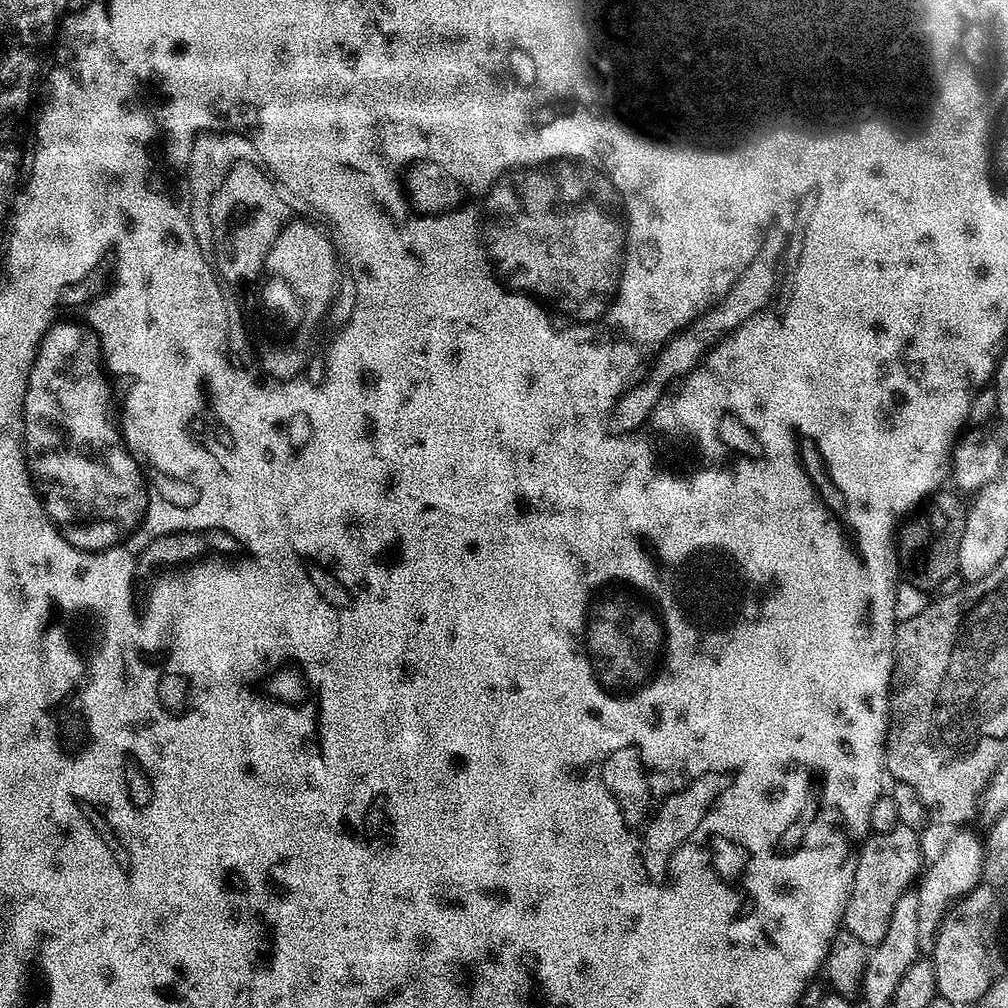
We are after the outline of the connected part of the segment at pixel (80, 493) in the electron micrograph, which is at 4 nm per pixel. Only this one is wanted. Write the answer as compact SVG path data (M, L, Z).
M64 318L53 323L38 346L24 399L24 458L28 462L28 474L32 478L32 486L44 504L46 514L64 535L64 540L70 542L75 548L81 548L83 552L104 552L108 548L123 544L140 527L144 514L148 511L148 485L145 473L141 465L137 464L135 458L125 448L121 429L117 425L115 428L111 418L108 417L108 379L110 376L106 371L100 350L100 340L95 332L83 322L73 322L71 319Z

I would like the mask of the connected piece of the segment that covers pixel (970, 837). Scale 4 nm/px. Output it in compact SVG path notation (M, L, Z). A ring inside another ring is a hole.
M958 828L953 836L947 838L940 853L921 873L914 895L917 898L918 934L923 951L931 951L936 940L937 930L944 921L945 914L956 901L981 883L984 866L983 839L970 831L970 828Z

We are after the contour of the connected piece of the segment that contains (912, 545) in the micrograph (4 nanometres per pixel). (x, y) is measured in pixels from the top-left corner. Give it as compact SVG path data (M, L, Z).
M941 490L931 497L930 503L915 517L917 520L913 524L908 526L906 524L903 527L898 536L898 564L902 569L903 579L907 583L925 590L936 590L939 589L940 583L957 571L959 543L962 541L962 534L966 528L968 510L969 505L965 502L963 504L954 493Z

